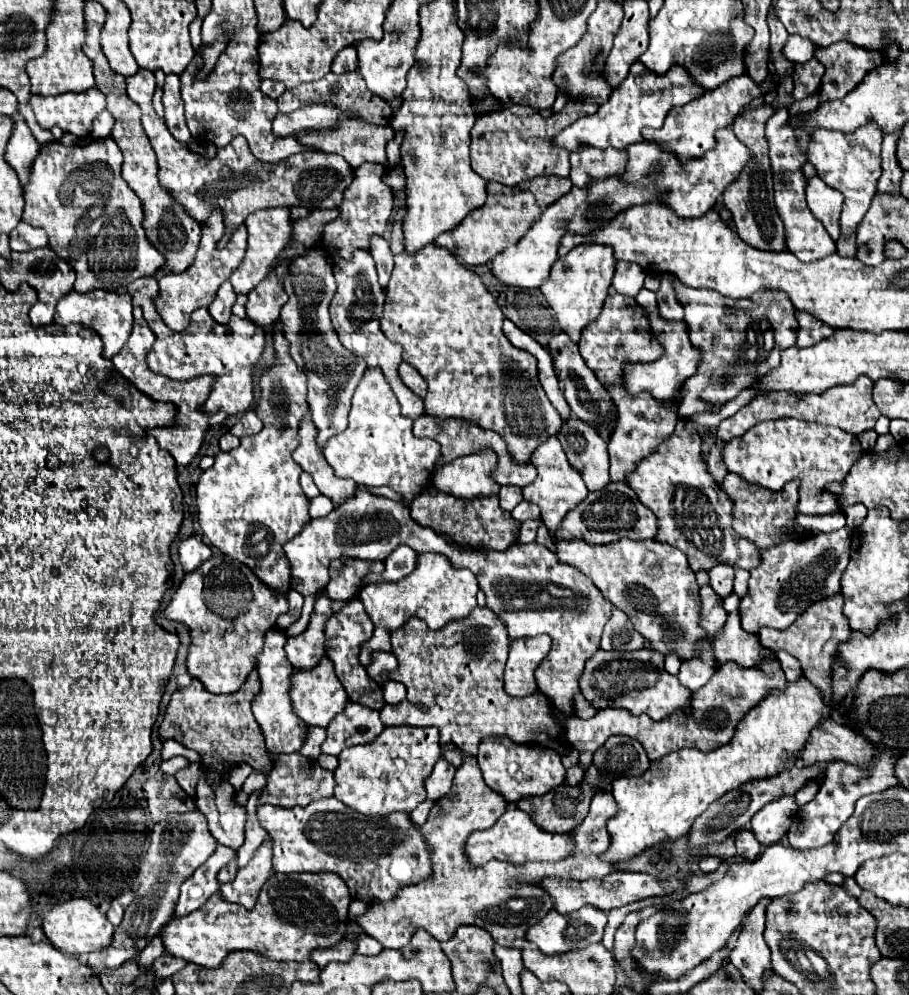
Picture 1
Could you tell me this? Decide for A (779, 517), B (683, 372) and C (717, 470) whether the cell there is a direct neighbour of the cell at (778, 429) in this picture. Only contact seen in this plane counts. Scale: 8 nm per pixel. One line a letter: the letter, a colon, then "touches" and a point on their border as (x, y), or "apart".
A: touches (769, 488)
B: apart
C: touches (722, 458)

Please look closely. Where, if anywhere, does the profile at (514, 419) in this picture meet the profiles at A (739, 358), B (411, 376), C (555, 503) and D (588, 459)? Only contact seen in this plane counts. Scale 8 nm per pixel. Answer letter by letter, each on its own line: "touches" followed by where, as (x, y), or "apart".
A: apart
B: touches (420, 375)
C: touches (540, 443)
D: touches (559, 427)

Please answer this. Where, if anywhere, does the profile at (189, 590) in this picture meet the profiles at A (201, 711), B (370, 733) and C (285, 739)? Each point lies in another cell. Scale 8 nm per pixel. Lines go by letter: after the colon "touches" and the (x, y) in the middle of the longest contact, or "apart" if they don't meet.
A: touches (222, 693)
B: apart
C: touches (257, 654)

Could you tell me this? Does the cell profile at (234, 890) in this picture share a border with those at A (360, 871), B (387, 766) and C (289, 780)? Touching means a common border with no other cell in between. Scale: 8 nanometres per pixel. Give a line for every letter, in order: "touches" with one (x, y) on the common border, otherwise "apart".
A: touches (271, 852)
B: apart
C: apart

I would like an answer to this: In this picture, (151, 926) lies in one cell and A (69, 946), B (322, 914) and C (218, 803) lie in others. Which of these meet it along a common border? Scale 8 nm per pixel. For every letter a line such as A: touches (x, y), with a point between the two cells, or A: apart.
A: touches (106, 947)
B: touches (165, 923)
C: touches (207, 825)

